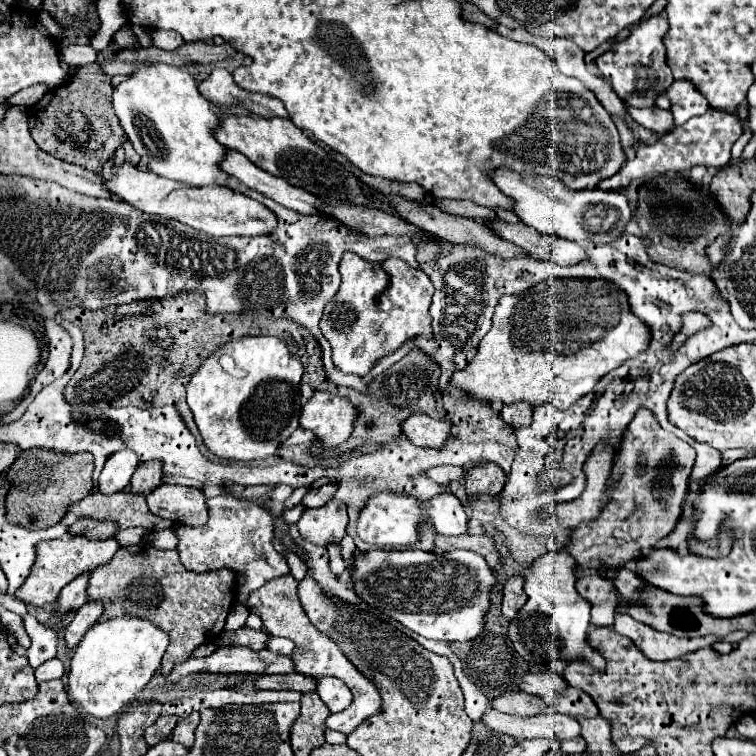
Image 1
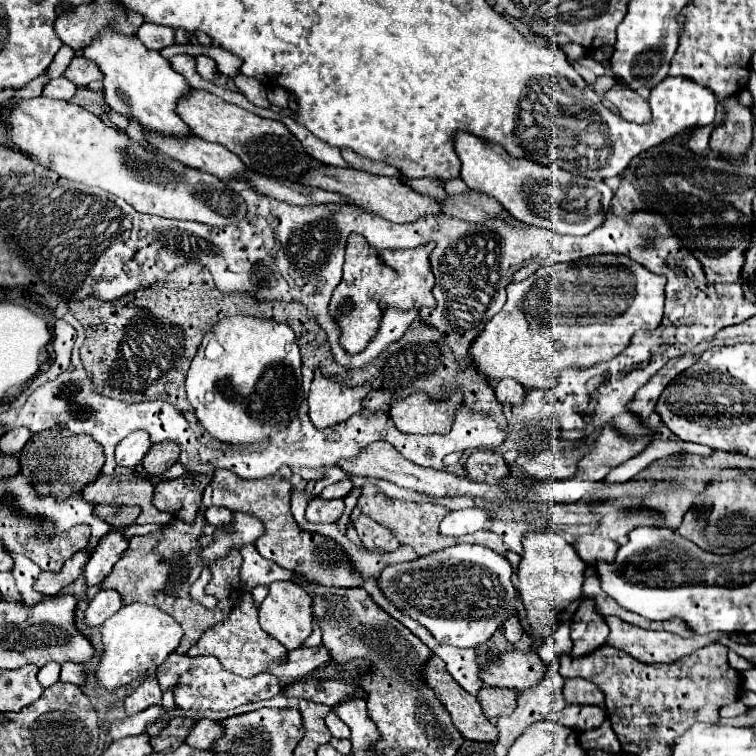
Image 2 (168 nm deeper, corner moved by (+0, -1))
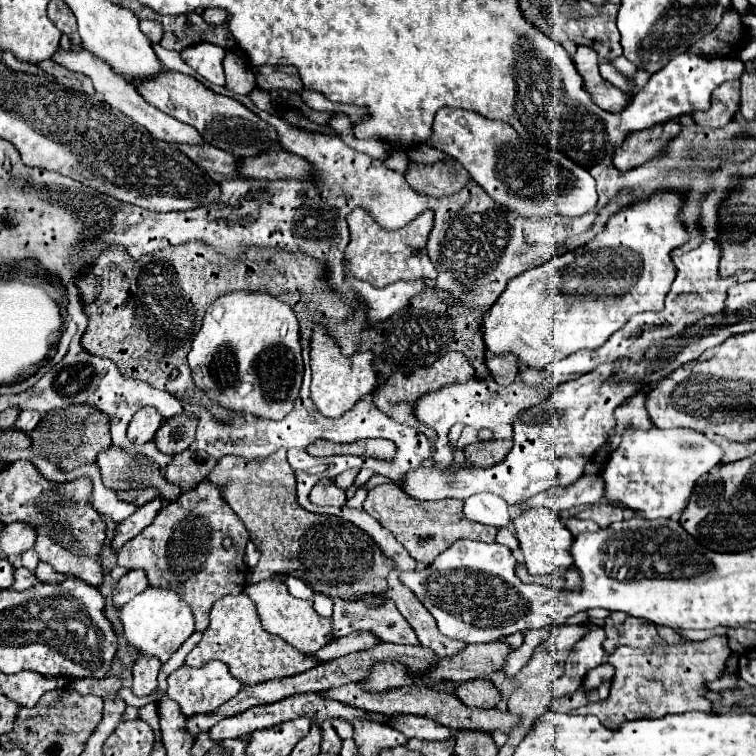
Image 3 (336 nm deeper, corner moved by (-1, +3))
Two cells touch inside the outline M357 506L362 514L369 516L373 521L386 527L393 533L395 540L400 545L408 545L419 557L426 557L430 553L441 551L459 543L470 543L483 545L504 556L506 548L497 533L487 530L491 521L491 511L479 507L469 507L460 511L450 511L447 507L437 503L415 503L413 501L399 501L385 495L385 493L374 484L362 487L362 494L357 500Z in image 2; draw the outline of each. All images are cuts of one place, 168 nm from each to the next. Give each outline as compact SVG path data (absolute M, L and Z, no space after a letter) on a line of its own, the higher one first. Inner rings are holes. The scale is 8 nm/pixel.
M367 484L362 487L362 494L357 500L357 506L362 514L369 516L373 521L379 523L382 527L386 527L388 531L393 533L395 540L400 545L408 545L419 557L426 557L430 553L441 551L452 545L459 543L470 543L483 545L489 549L496 551L499 555L504 556L506 548L497 533L490 530L480 530L476 533L470 533L464 536L446 536L440 532L440 524L442 519L449 514L450 510L443 505L437 503L415 503L413 501L399 501L385 495L385 493L374 484Z
M469 507L460 511L450 511L440 524L440 532L446 536L464 536L486 530L491 521L491 511L479 507Z

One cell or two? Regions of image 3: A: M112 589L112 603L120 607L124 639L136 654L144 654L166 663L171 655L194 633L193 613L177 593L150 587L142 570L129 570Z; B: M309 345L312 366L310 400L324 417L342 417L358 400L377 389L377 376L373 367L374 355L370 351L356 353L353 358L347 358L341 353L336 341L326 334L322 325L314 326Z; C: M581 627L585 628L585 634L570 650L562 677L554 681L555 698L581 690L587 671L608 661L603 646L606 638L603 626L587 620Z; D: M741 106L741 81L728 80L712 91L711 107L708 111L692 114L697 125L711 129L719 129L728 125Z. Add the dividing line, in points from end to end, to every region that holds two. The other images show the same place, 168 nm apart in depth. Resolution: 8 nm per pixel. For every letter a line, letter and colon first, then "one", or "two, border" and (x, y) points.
A: two, border (148, 585), (134, 595), (120, 607)
B: one
C: one
D: one

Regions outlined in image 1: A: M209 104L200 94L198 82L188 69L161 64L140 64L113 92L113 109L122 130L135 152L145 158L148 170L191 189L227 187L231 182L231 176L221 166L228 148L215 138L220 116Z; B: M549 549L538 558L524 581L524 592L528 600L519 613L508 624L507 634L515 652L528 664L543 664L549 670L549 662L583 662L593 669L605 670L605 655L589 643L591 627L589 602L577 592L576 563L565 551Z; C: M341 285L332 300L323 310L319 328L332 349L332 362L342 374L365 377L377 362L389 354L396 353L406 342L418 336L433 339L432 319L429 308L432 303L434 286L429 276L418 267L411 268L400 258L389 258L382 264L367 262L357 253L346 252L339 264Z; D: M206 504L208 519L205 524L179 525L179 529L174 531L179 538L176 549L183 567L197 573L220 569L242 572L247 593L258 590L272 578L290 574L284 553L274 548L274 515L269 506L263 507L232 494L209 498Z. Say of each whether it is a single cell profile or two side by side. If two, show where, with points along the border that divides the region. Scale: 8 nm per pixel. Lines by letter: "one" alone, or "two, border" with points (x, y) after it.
A: one
B: one
C: one
D: one

